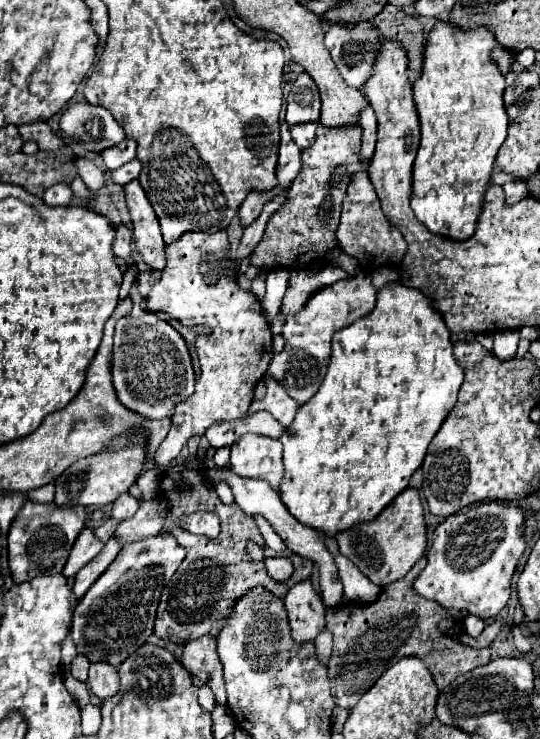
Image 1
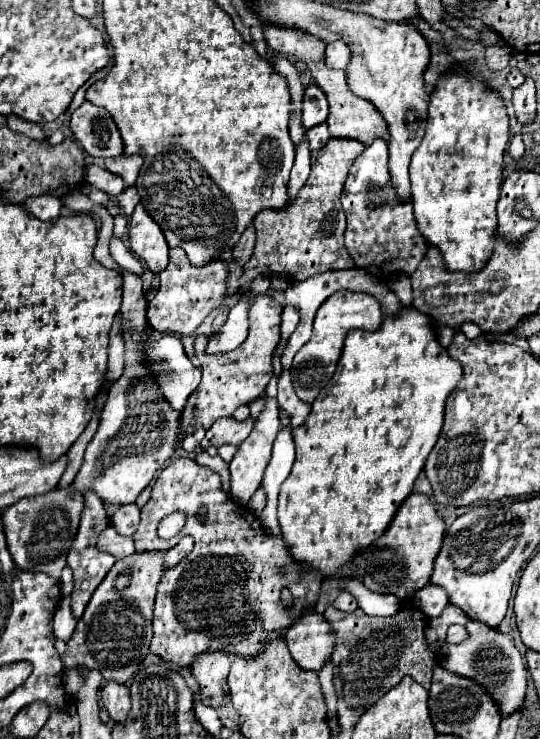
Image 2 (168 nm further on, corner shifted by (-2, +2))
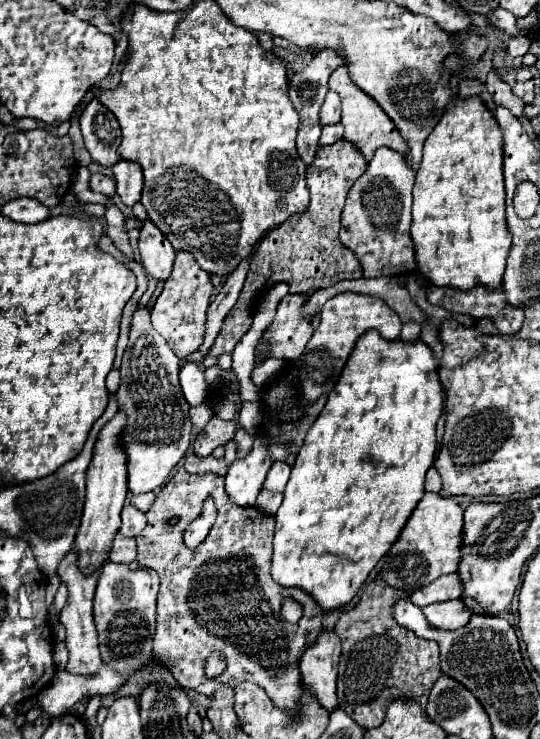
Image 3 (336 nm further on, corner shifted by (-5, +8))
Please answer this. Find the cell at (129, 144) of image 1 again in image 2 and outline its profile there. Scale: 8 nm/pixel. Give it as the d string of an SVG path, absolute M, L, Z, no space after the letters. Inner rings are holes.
M138 155L106 157L104 163L106 163L108 171L124 177L124 183L128 187L128 185L134 185L136 179L138 179L138 173L140 173L140 167L142 167L142 157L138 157Z

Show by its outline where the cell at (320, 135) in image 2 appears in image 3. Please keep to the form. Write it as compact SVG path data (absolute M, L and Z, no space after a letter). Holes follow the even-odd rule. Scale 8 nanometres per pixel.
M341 123L323 127L323 133L321 133L319 143L321 143L321 145L333 145L333 143L339 141L339 139L343 139L343 127L341 127Z

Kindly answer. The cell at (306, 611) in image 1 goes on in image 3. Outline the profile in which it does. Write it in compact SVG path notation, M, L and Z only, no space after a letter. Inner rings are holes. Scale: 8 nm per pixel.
M323 631L317 643L309 645L309 651L303 653L299 663L303 685L329 713L339 707L335 695L339 657L341 657L339 637L333 631Z

